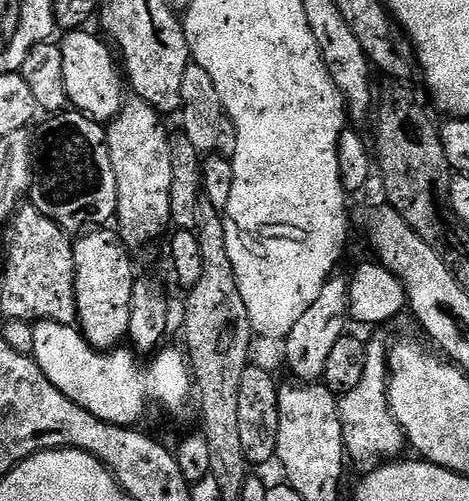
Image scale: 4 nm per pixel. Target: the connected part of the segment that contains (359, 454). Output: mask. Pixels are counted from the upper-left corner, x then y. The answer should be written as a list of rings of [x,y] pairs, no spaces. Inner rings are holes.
[[[376,338],[373,342],[367,343],[368,355],[366,356],[366,372],[362,375],[362,381],[358,384],[358,388],[354,388],[354,392],[343,395],[339,399],[340,419],[342,420],[342,432],[344,433],[344,448],[349,459],[352,458],[356,462],[372,462],[368,464],[376,464],[381,460],[392,460],[406,450],[406,439],[404,430],[396,423],[396,417],[392,415],[388,409],[388,351],[389,347],[384,346],[384,342],[380,338]]]

